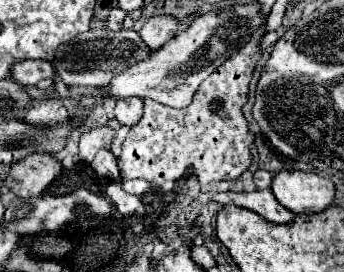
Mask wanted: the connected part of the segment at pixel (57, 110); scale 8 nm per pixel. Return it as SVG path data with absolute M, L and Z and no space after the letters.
M45 99L27 111L25 121L35 125L57 125L67 117L69 117L69 111L61 99Z

